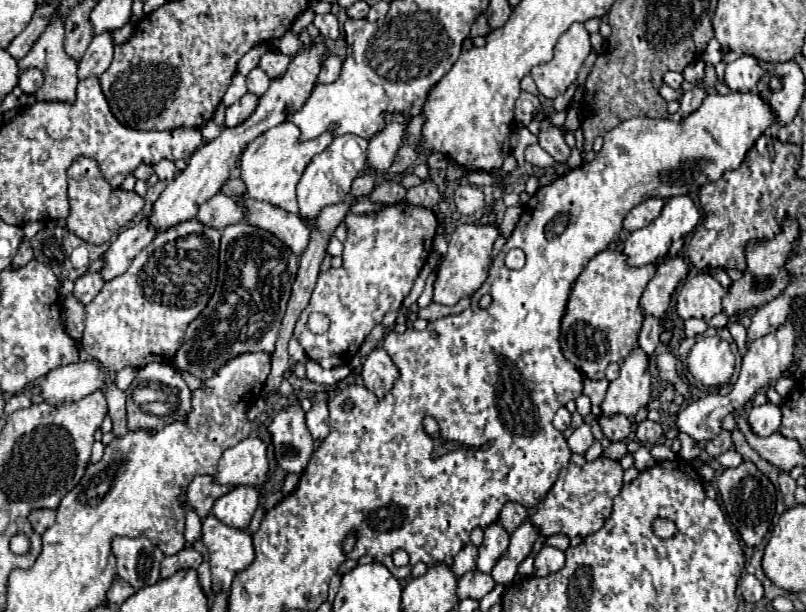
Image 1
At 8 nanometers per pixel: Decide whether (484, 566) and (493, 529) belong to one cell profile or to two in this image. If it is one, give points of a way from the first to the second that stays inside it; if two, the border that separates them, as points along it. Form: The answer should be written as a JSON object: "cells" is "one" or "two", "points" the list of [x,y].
{"cells":"one","points":[[487,554]]}

